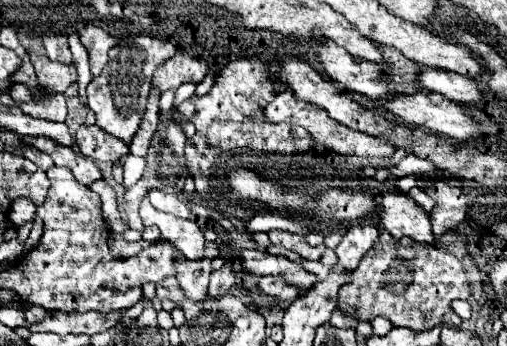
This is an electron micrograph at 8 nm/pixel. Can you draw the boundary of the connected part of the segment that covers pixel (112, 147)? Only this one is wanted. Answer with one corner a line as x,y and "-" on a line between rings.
81,125
77,141
83,155
99,161
117,161
129,153
129,147
123,141
117,141
117,137
97,129
97,125

